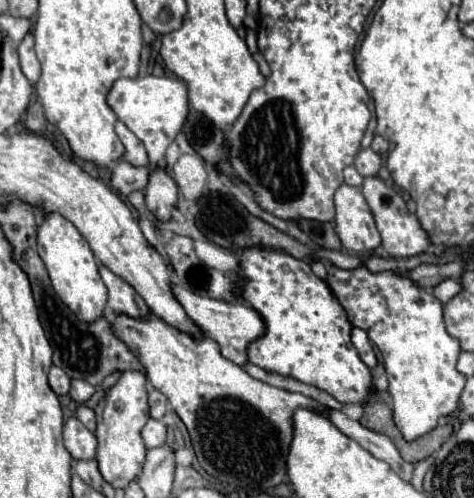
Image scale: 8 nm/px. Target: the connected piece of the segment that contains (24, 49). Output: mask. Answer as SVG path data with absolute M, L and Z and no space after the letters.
M27 34L19 46L19 58L21 58L21 70L23 74L29 78L29 82L37 82L39 74L41 74L41 64L35 56L33 50L33 34Z

